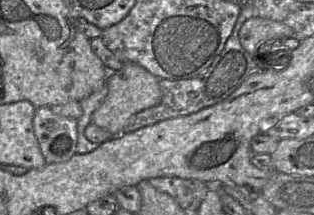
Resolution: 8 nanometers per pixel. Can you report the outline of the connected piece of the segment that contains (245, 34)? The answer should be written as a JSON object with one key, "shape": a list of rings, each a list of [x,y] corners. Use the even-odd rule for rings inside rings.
{"shape":[[[250,18],[239,31],[241,46],[255,57],[265,42],[283,37],[295,37],[293,29],[284,23],[264,18]]]}

